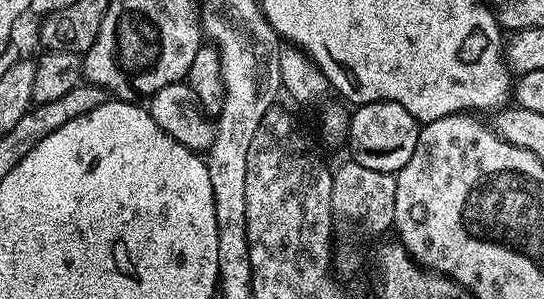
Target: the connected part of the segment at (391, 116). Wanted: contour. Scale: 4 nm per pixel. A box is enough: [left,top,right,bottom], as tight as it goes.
[348,100,420,173]

